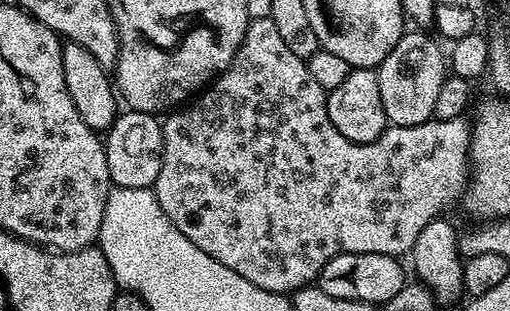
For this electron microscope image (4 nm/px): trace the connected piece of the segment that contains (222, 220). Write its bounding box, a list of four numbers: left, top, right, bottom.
[152,16,471,295]

